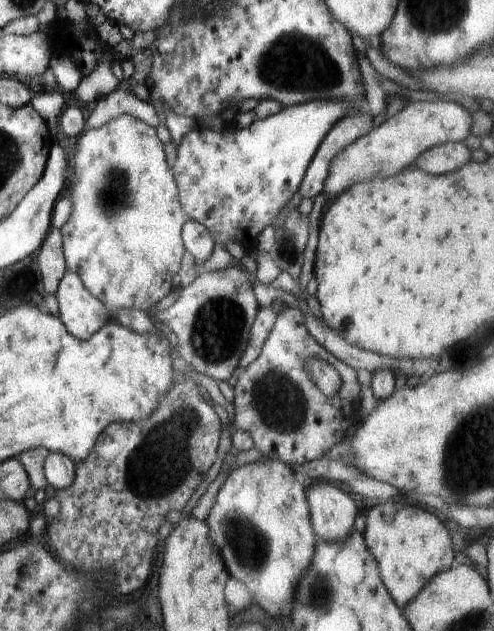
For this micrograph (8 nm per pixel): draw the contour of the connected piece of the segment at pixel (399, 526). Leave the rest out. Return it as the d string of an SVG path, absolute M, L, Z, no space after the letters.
M391 499L382 500L381 504L369 510L366 519L365 544L379 566L387 592L402 611L435 574L450 569L461 558L455 558L451 536L443 522L439 522L427 509L402 505Z

